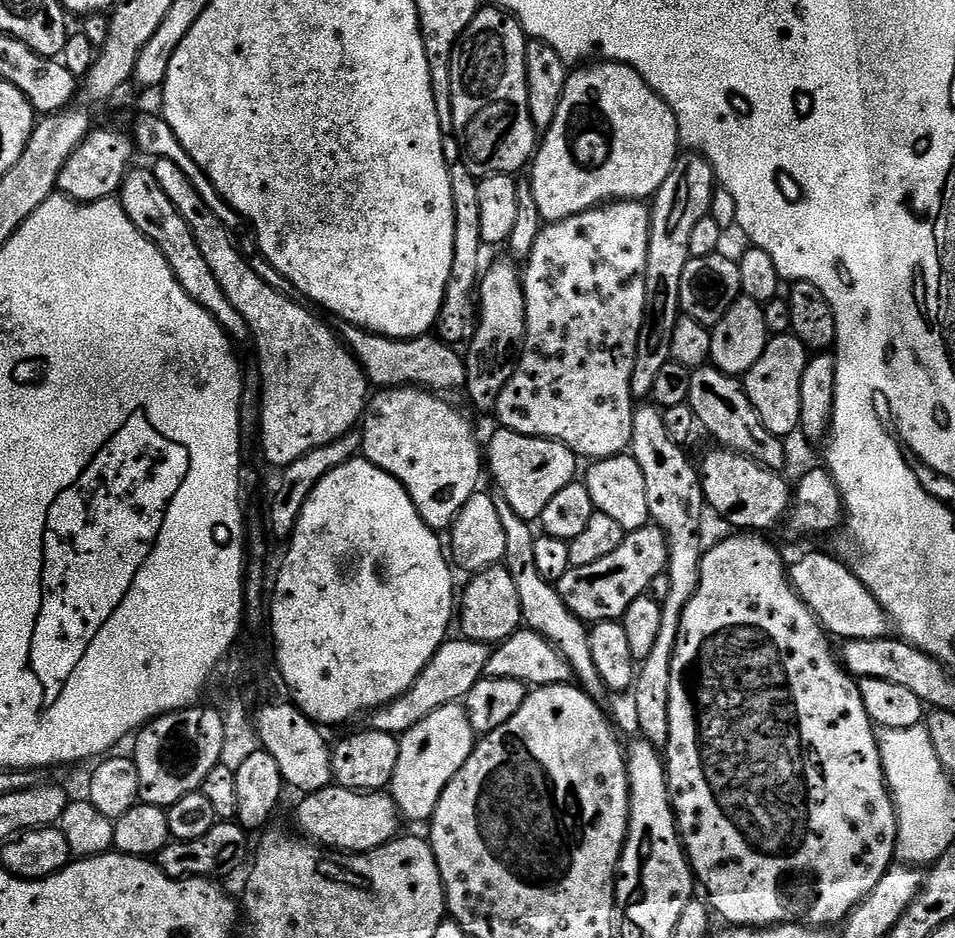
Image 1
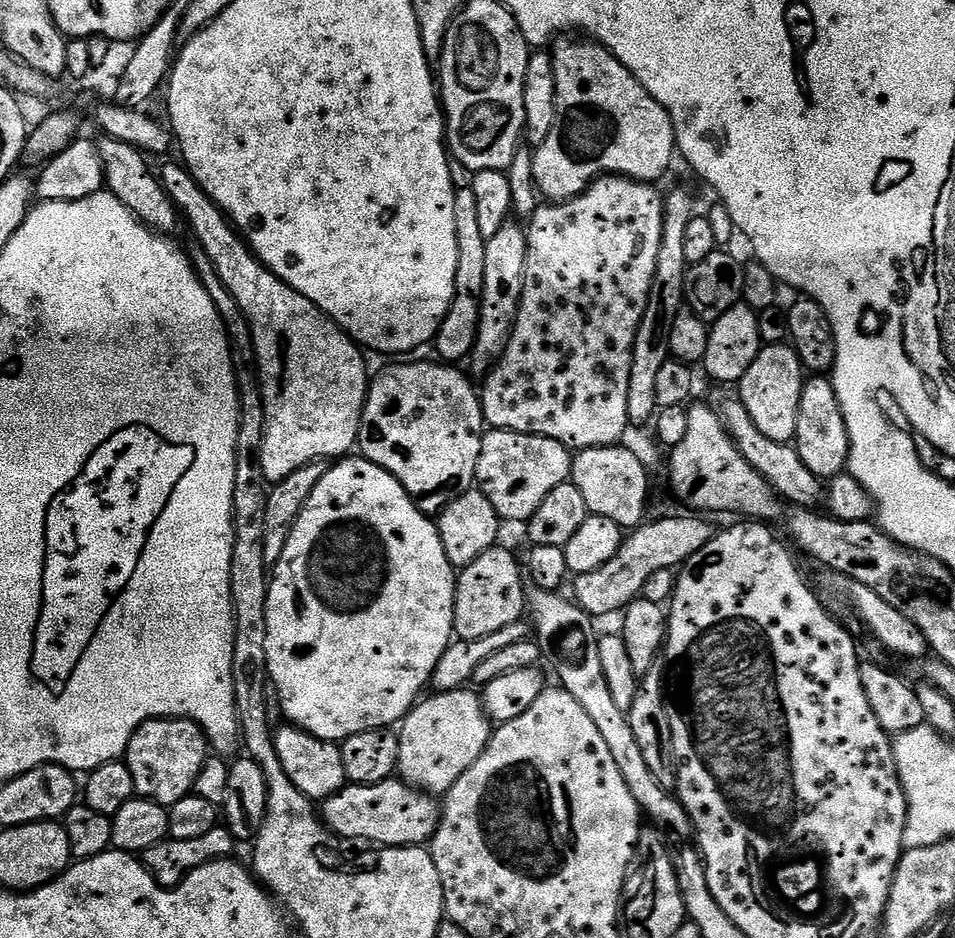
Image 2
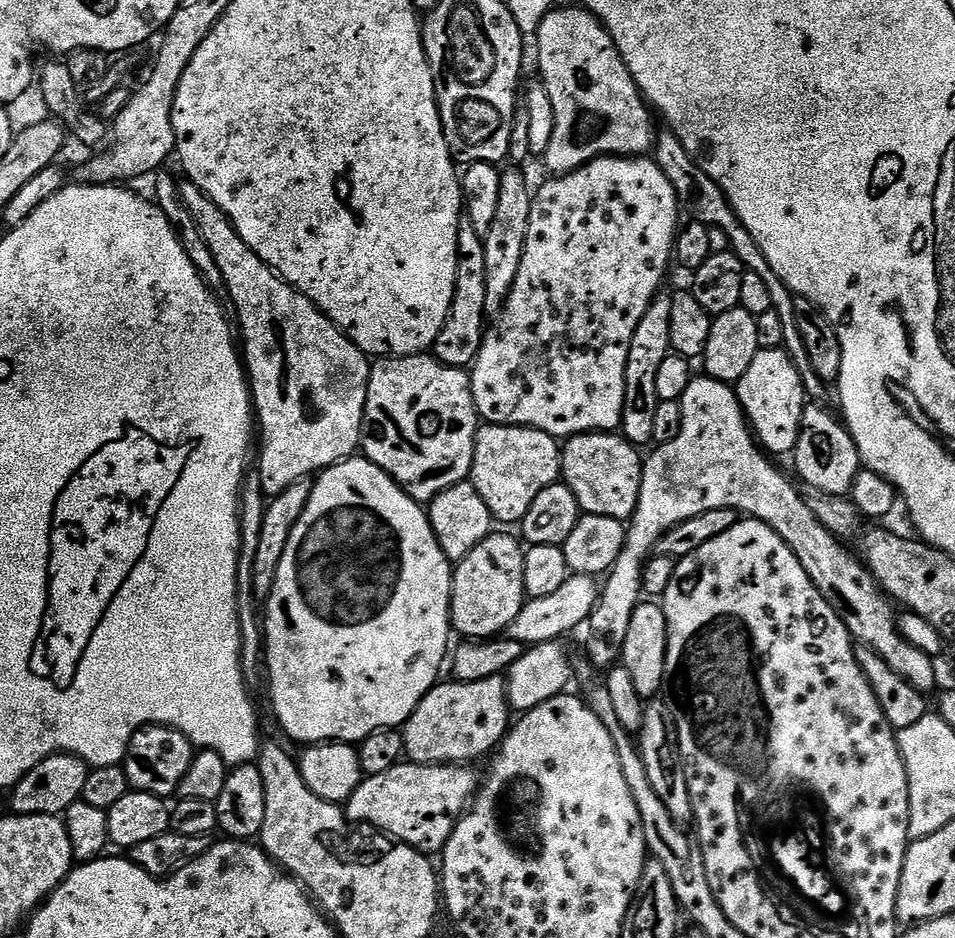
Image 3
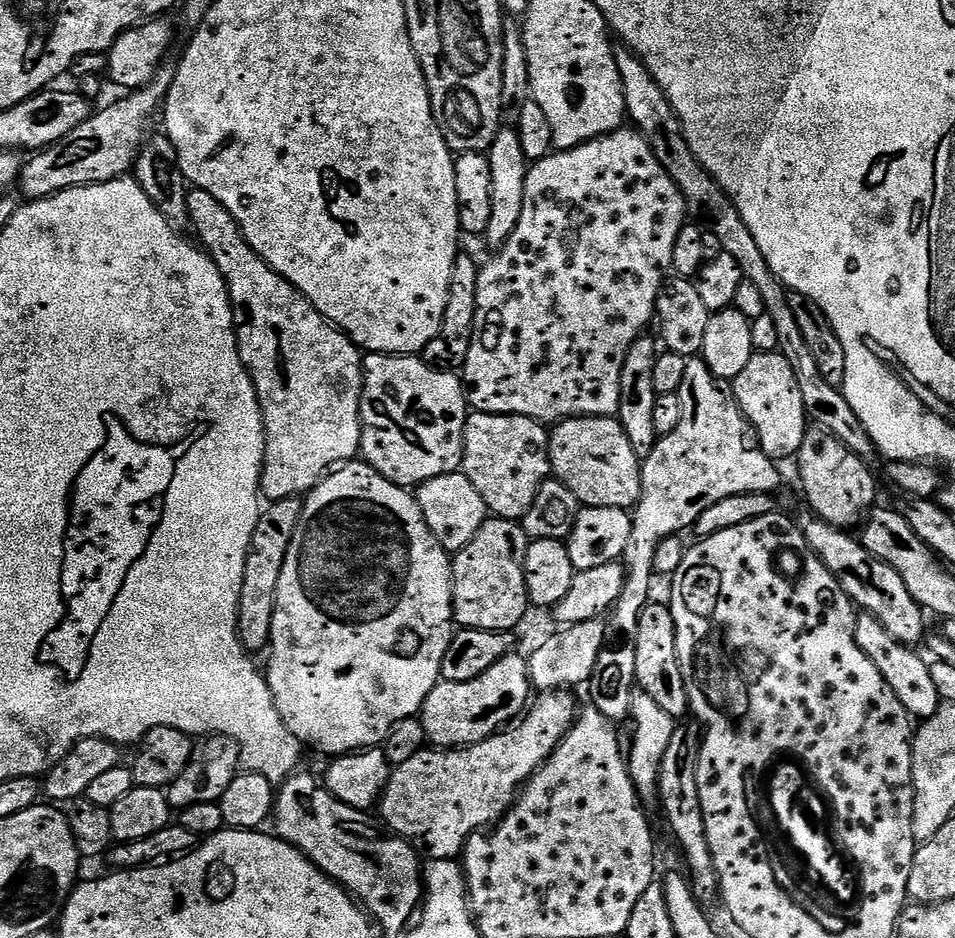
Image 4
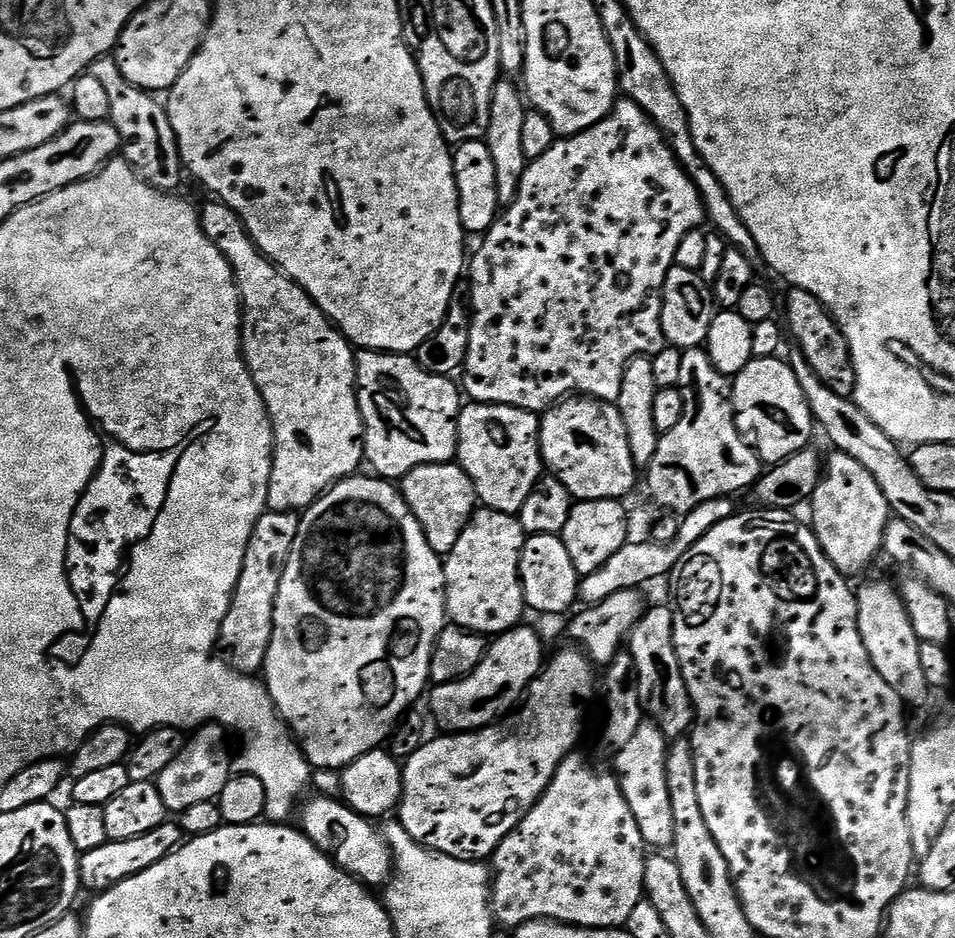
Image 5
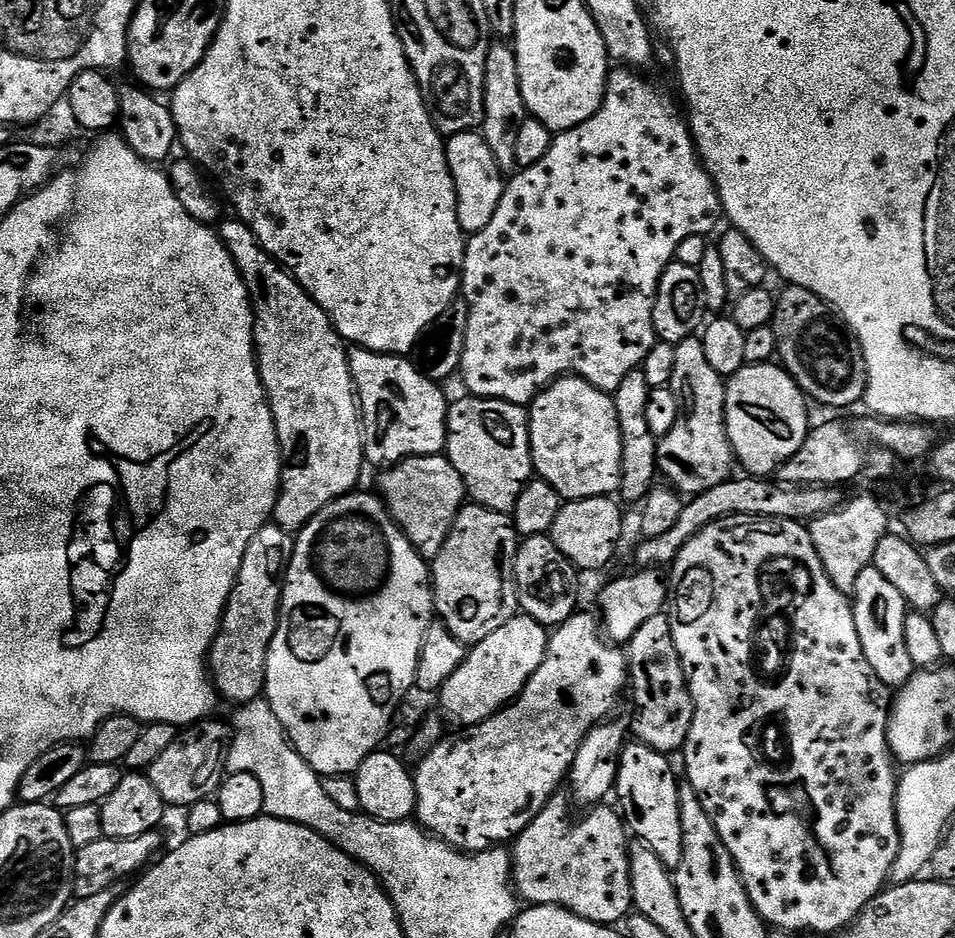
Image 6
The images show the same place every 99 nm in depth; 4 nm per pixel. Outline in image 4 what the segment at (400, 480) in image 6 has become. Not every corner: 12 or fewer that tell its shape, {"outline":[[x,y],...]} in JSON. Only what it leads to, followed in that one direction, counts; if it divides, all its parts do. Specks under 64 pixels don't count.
{"outline":[[462,470],[414,495],[434,538],[462,551],[490,516]]}

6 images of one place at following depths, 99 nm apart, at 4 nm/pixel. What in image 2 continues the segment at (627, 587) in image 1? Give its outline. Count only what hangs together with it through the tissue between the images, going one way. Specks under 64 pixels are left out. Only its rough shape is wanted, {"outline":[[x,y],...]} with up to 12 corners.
{"outline":[[703,515],[649,519],[606,566],[575,577],[593,618],[619,613],[650,574],[714,535]]}

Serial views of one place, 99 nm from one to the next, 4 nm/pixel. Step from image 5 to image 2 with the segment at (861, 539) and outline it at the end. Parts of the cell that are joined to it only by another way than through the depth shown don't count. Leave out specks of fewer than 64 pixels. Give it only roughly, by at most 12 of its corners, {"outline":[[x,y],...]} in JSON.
{"outline":[[827,375],[805,379],[794,447],[821,478],[848,467],[846,422]]}

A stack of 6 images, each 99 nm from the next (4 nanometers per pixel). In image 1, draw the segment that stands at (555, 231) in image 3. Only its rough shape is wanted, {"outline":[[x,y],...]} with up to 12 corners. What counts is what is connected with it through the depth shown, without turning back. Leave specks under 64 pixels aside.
{"outline":[[652,213],[545,223],[499,427],[629,451]]}

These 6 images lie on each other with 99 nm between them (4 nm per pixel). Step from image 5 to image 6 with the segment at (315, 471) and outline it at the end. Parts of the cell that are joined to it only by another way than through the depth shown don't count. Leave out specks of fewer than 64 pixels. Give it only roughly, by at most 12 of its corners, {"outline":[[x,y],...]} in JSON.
{"outline":[[239,218],[219,221],[256,316],[296,534],[359,485],[345,341]]}

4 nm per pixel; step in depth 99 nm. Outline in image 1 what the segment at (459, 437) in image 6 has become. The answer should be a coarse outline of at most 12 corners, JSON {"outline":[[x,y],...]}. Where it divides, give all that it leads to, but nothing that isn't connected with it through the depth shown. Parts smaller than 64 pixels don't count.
{"outline":[[497,427],[486,468],[518,518],[539,521],[577,479],[557,440]]}

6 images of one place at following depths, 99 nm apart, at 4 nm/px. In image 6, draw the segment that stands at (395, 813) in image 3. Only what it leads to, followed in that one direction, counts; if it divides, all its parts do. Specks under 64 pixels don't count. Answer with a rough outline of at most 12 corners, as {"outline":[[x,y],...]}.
{"outline":[[577,611],[520,695],[414,768],[421,828],[515,841],[629,683]]}

